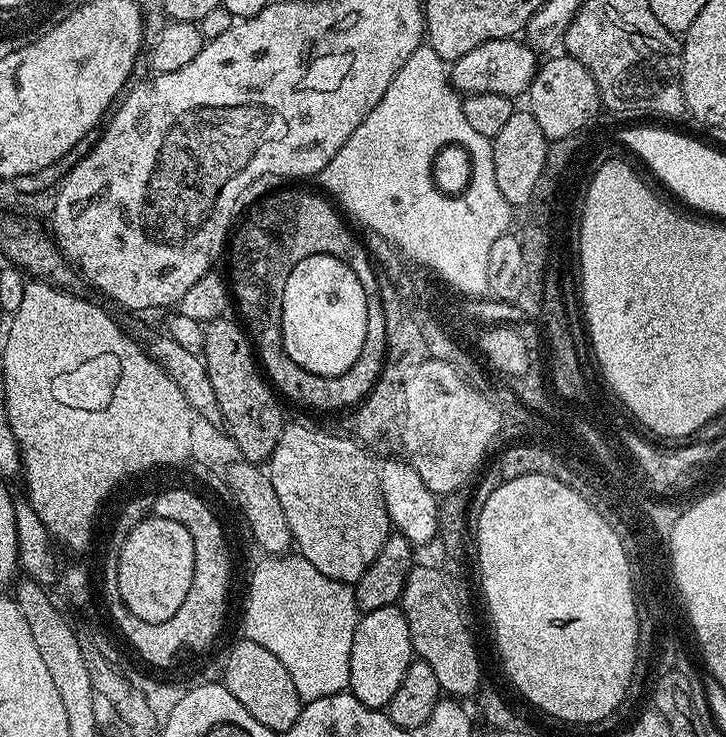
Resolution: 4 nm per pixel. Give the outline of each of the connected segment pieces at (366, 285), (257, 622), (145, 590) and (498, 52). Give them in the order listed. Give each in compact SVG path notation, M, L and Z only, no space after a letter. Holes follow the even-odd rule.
M284 188L281 192L272 192L269 196L262 197L245 214L244 221L241 224L239 221L230 240L230 252L232 248L233 270L240 276L253 276L257 286L264 291L257 298L256 309L252 312L256 320L246 324L246 331L268 383L287 403L289 400L300 408L313 408L316 412L340 412L343 408L355 409L361 400L365 400L382 374L384 359L388 353L386 317L383 314L382 294L373 259L361 237L356 237L348 229L349 221L342 215L339 207L327 195L316 192ZM314 254L326 254L346 262L350 270L358 274L362 290L366 290L368 325L366 342L362 342L362 354L358 354L350 370L337 376L319 376L302 370L302 366L298 366L298 362L294 362L290 354L286 354L280 333L280 298L276 293L284 287L284 280L290 270L294 270L294 266L298 266L302 258L310 258Z
M272 554L254 568L251 569L248 597L244 600L243 635L270 650L286 666L304 702L345 691L350 682L350 646L354 646L354 630L358 619L353 585L326 578L322 570L314 570L314 566L310 566L310 562L306 562L299 554Z
M146 517L126 538L114 575L115 591L127 608L142 618L142 622L158 623L174 618L178 606L186 602L194 578L194 541L186 526L170 522L170 518Z
M520 38L482 42L482 46L474 46L474 50L462 54L462 58L451 61L452 86L461 94L493 92L509 98L523 97L530 82L536 77L538 67L536 57L538 57L537 50Z

